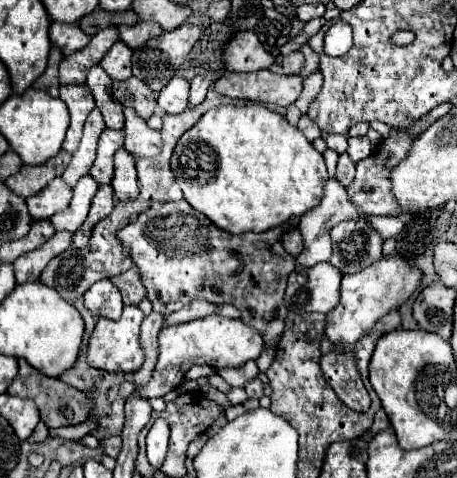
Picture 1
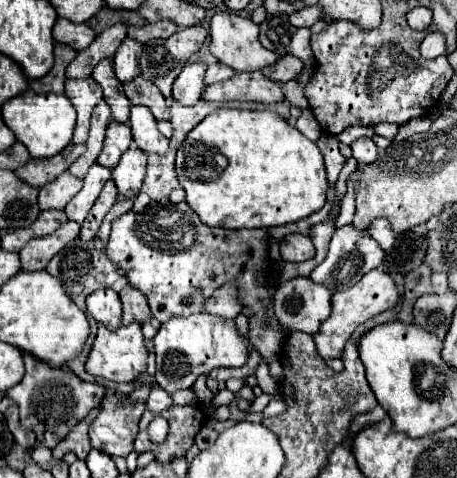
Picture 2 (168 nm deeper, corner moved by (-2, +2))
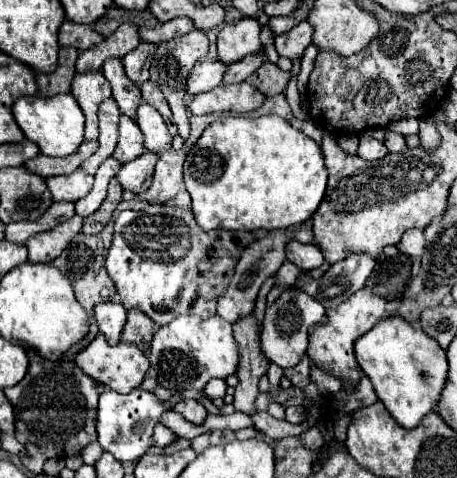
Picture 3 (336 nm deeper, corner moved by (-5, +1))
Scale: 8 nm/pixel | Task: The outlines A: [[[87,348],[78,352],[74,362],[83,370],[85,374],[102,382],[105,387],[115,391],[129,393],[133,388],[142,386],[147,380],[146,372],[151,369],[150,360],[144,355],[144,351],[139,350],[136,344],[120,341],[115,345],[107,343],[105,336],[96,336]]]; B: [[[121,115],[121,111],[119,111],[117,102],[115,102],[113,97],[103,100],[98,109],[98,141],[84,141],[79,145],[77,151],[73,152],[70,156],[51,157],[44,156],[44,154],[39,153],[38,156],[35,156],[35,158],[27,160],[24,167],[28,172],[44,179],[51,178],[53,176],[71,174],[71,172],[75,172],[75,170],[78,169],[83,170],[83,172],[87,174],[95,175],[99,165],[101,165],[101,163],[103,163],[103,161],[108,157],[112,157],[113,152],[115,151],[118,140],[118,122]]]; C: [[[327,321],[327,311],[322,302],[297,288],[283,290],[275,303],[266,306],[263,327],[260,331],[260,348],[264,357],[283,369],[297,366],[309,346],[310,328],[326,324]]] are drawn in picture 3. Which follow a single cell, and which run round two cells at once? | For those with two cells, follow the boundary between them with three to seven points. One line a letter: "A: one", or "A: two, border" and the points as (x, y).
A: one
B: two, border (98, 141), (97, 149), (80, 165), (80, 168)
C: one

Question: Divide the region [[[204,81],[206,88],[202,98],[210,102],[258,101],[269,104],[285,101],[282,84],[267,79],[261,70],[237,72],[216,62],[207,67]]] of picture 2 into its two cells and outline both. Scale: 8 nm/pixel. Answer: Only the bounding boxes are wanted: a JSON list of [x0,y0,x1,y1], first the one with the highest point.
[[204,62,237,86],[202,70,285,104]]

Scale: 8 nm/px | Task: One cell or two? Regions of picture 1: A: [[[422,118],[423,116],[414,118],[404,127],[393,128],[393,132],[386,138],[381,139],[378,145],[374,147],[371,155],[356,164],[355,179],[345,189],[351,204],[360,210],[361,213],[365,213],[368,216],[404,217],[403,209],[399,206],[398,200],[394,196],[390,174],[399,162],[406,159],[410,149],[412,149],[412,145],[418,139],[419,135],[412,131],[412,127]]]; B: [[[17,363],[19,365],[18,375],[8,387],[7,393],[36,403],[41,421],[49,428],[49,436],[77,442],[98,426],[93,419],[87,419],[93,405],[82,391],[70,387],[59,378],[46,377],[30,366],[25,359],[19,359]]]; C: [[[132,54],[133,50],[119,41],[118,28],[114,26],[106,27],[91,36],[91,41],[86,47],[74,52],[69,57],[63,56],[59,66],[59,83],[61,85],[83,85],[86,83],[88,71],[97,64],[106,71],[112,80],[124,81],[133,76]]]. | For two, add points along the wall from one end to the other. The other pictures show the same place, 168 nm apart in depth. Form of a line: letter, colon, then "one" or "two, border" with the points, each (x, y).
A: one
B: two, border (87, 419), (77, 424), (49, 428)
C: two, border (118, 39), (101, 57), (99, 64)

